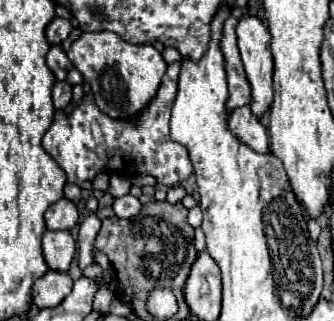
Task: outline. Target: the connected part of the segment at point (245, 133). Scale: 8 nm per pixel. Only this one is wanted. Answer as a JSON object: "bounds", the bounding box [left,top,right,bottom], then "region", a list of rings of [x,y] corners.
{"bounds":[228,105,268,153],"region":[[[244,105],[244,107],[238,107],[230,113],[230,119],[228,119],[228,129],[232,131],[232,135],[244,143],[246,147],[254,149],[256,153],[268,153],[268,135],[266,135],[266,129],[262,127],[260,119],[254,117],[250,113],[250,107]]]}

